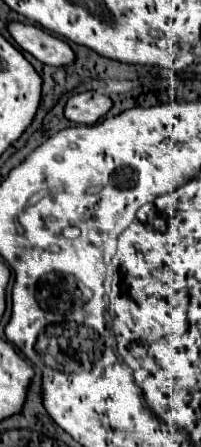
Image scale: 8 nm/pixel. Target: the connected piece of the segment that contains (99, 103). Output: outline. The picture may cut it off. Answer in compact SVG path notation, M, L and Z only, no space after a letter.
M84 91L72 95L64 107L64 115L82 125L94 125L112 109L112 99L98 91Z

